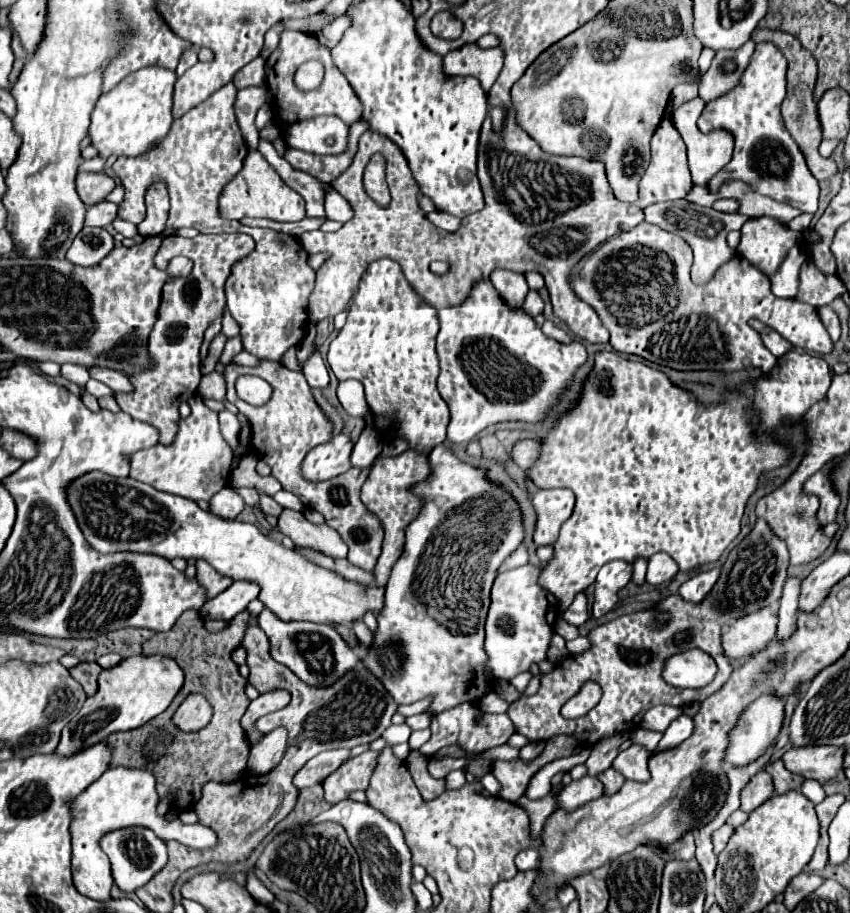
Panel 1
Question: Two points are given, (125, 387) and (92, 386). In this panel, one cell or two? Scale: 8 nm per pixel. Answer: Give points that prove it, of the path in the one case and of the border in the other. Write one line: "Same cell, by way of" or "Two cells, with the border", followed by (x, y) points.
Two cells, with the border (91, 378), (96, 379), (101, 383), (105, 383), (105, 385), (107, 385), (107, 387), (110, 387), (114, 392)

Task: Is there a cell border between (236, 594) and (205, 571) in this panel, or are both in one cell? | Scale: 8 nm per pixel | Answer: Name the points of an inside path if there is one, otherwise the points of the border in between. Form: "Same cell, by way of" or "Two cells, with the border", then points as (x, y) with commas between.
Two cells, with the border (206, 600), (213, 599), (213, 597), (228, 589), (233, 584), (233, 581)

